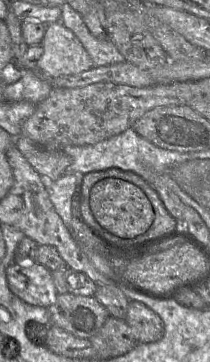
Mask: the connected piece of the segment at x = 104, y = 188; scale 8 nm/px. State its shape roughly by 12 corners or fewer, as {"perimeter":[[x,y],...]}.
{"perimeter":[[97,182],[90,210],[122,239],[145,233],[154,210],[136,185]]}

